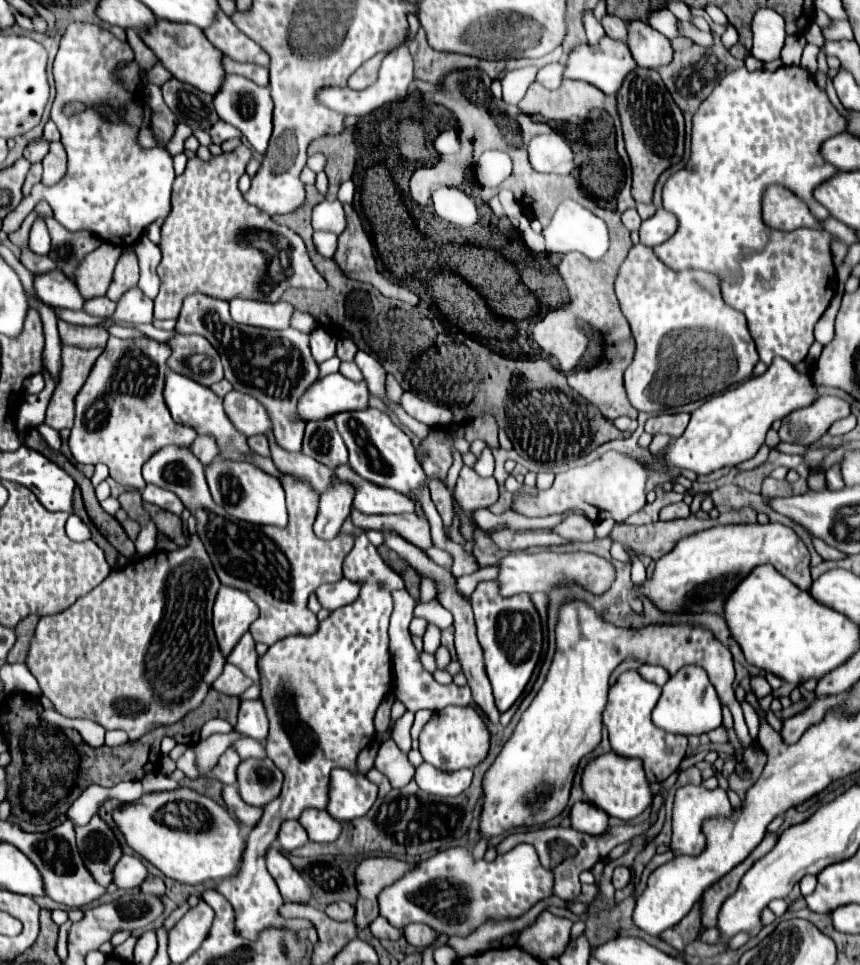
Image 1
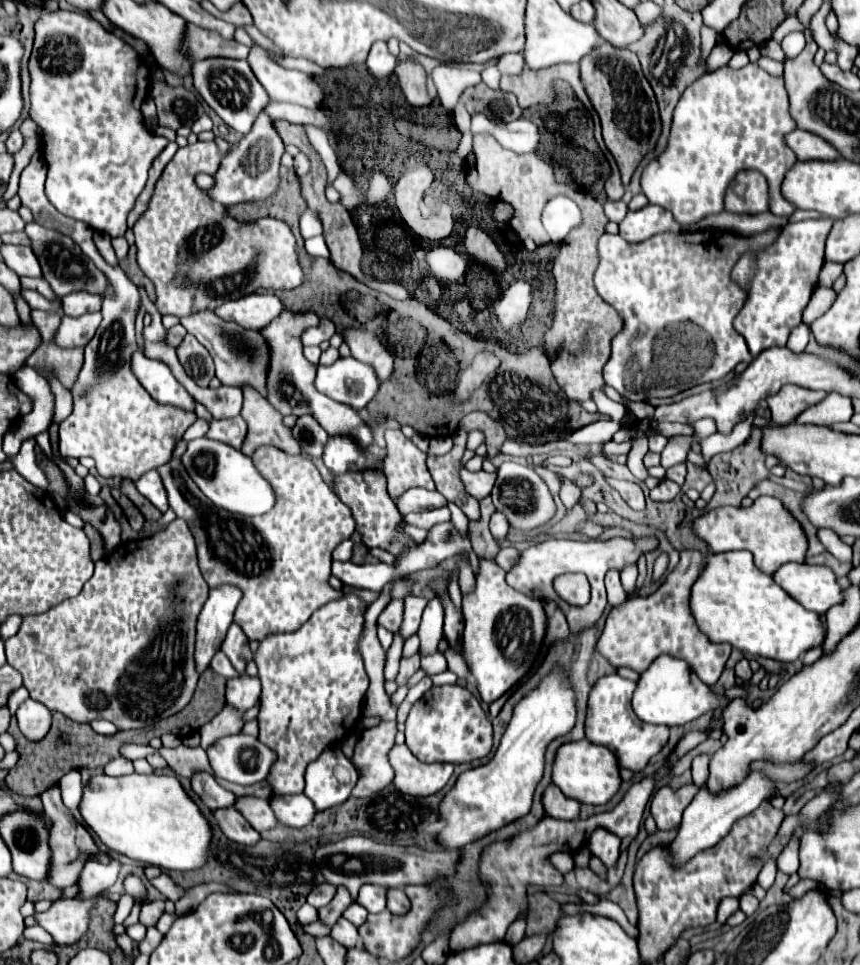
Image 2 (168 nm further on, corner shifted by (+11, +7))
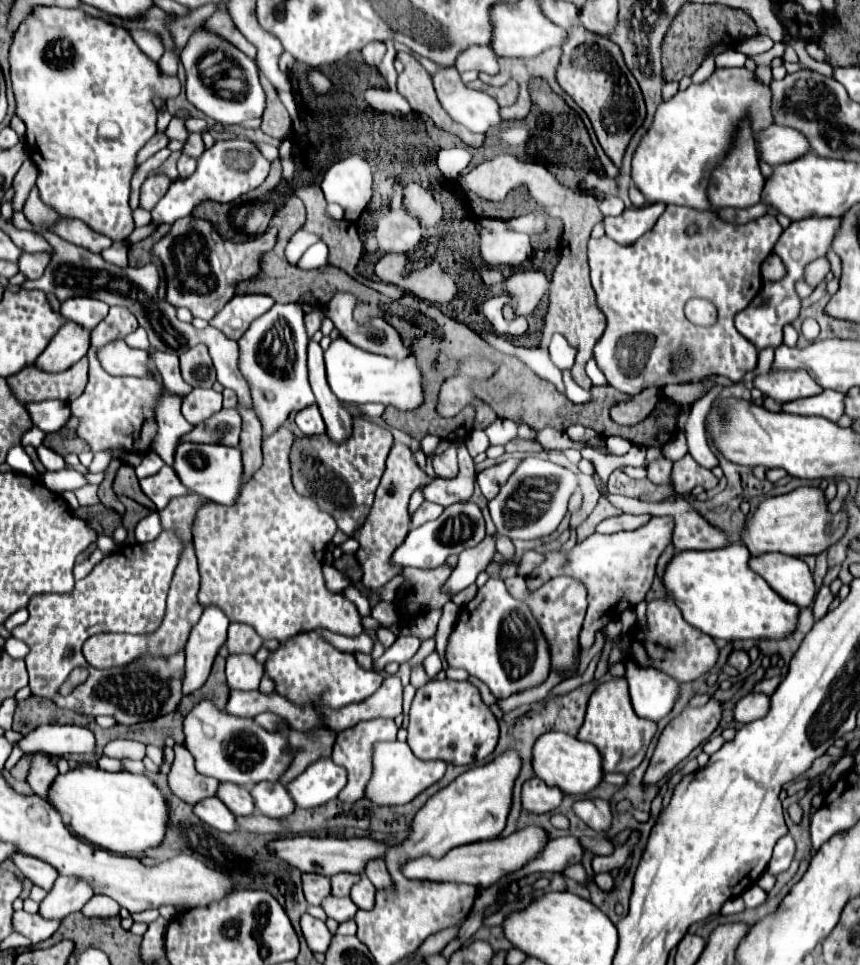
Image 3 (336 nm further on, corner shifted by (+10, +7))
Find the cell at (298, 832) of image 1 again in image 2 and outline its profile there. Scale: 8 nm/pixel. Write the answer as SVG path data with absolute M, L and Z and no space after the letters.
M237 797L235 809L257 831L267 831L267 829L277 825L275 815L271 813L271 807L269 807L267 799L261 799L261 797Z

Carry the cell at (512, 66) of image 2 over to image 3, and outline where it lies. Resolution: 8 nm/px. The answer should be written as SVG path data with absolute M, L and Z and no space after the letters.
M478 45L466 49L464 53L458 55L456 69L460 73L476 69L476 71L484 71L490 75L496 75L500 71L498 57L496 57L496 53L492 53L492 47L478 47Z

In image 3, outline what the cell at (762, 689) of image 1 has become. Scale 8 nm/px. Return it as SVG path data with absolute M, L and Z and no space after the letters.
M732 651L728 657L728 663L732 667L736 667L740 673L744 673L750 665L750 659L748 659L748 653L744 653L744 651Z

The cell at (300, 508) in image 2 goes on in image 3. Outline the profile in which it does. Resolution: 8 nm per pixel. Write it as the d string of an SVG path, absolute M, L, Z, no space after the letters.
M278 429L276 433L268 435L262 443L264 463L262 467L250 477L246 497L238 499L238 505L224 507L212 501L206 501L192 525L192 541L194 551L198 557L200 569L200 593L198 599L204 607L218 605L224 609L232 623L244 623L254 627L254 631L266 639L284 641L292 635L314 631L314 629L328 629L332 633L356 637L362 633L362 617L356 605L346 599L342 593L334 593L326 587L322 575L322 563L328 543L332 541L338 525L332 515L324 513L312 497L304 497L296 493L292 485L292 469L290 469L290 451L296 437L290 429Z

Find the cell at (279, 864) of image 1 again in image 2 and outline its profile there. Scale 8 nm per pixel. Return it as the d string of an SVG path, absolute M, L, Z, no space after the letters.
M235 807L215 809L213 817L217 821L217 827L235 843L255 845L255 841L259 841L259 837L261 837L255 829L251 829L247 819L243 819L243 815Z

